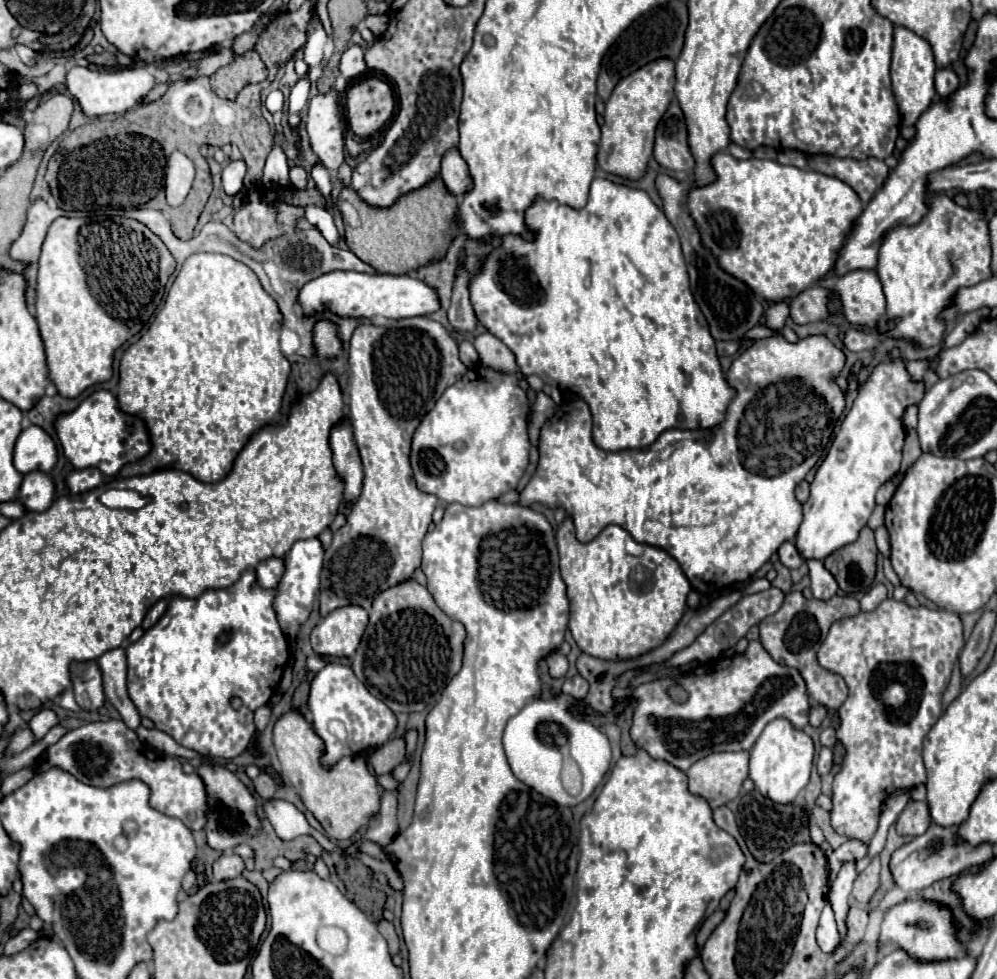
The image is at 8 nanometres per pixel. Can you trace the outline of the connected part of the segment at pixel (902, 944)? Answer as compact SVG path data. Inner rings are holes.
M909 897L885 911L881 921L881 933L879 933L879 949L887 945L895 945L903 949L911 959L921 963L951 961L969 955L969 949L959 939L959 925L953 917L953 911L947 905L923 897L917 899Z

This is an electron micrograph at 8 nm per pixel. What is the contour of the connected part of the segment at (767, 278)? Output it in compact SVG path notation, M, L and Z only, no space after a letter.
M727 151L715 153L711 165L715 181L693 185L687 195L687 209L695 221L703 247L711 251L725 273L747 283L755 295L777 303L799 295L833 269L863 209L857 193L849 189L847 183L817 171L805 171L769 159L753 157L739 161Z

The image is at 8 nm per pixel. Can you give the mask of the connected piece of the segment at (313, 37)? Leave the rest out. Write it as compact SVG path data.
M313 17L311 23L309 23L309 33L307 33L307 43L305 43L305 57L303 57L311 67L321 67L321 63L325 59L325 41L327 41L327 35L319 27L317 17Z

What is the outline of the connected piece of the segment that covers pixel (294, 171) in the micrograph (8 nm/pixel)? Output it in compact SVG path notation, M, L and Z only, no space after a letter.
M295 165L295 167L289 169L289 183L291 183L293 189L305 189L307 181L309 181L309 173L307 173L305 167Z

